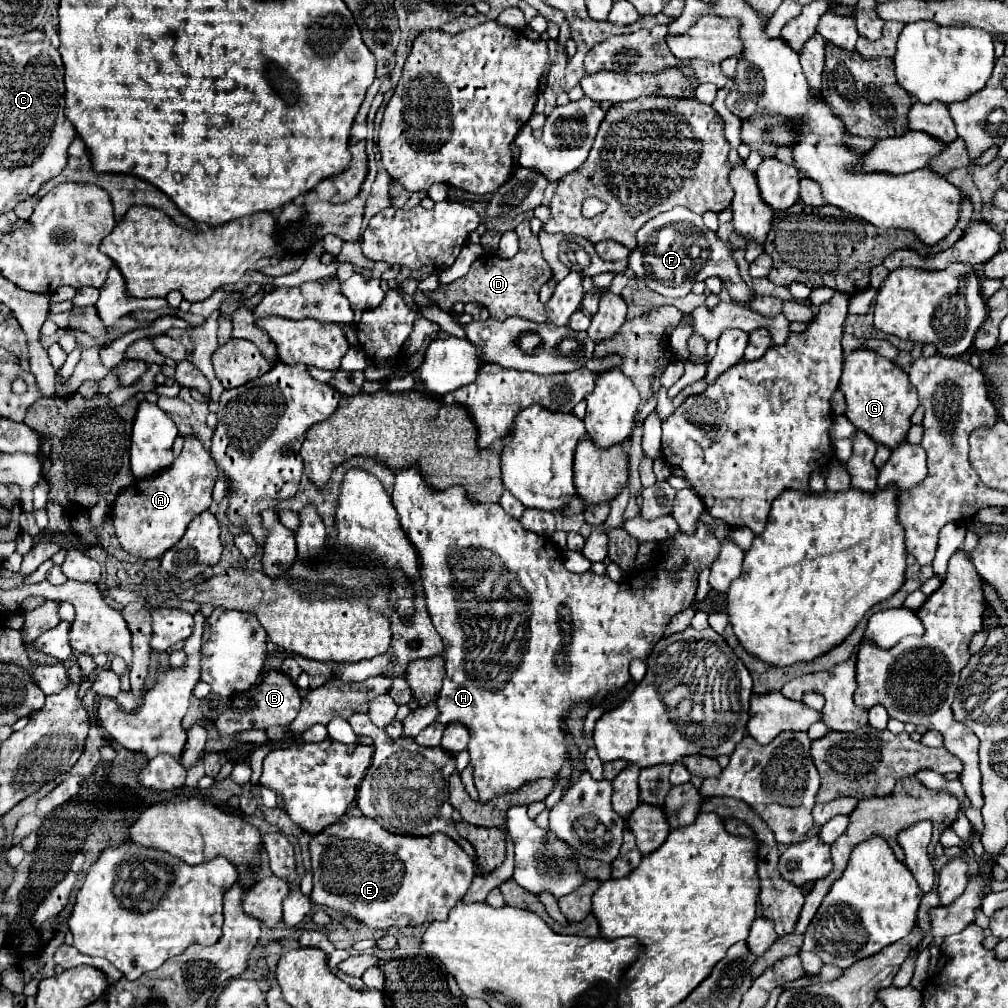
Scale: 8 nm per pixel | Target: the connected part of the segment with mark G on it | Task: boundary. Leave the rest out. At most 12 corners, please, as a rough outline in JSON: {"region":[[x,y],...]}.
{"region":[[846,352],[838,390],[846,418],[896,448],[918,408],[898,364]]}

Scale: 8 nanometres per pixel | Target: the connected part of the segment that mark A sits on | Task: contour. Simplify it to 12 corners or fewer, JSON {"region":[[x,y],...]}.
{"region":[[194,434],[170,468],[112,506],[116,538],[160,558],[212,504],[216,464]]}

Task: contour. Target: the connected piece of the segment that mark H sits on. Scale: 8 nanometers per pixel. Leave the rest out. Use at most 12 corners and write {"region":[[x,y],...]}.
{"region":[[416,464],[392,500],[484,802],[568,758],[722,548],[568,572]]}

